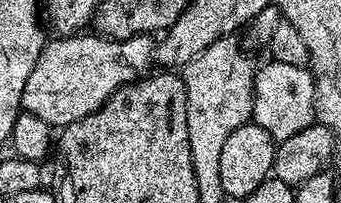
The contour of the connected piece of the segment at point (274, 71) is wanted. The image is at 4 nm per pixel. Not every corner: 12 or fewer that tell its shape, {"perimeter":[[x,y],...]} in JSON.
{"perimeter":[[307,66],[255,71],[252,119],[276,143],[315,121]]}

